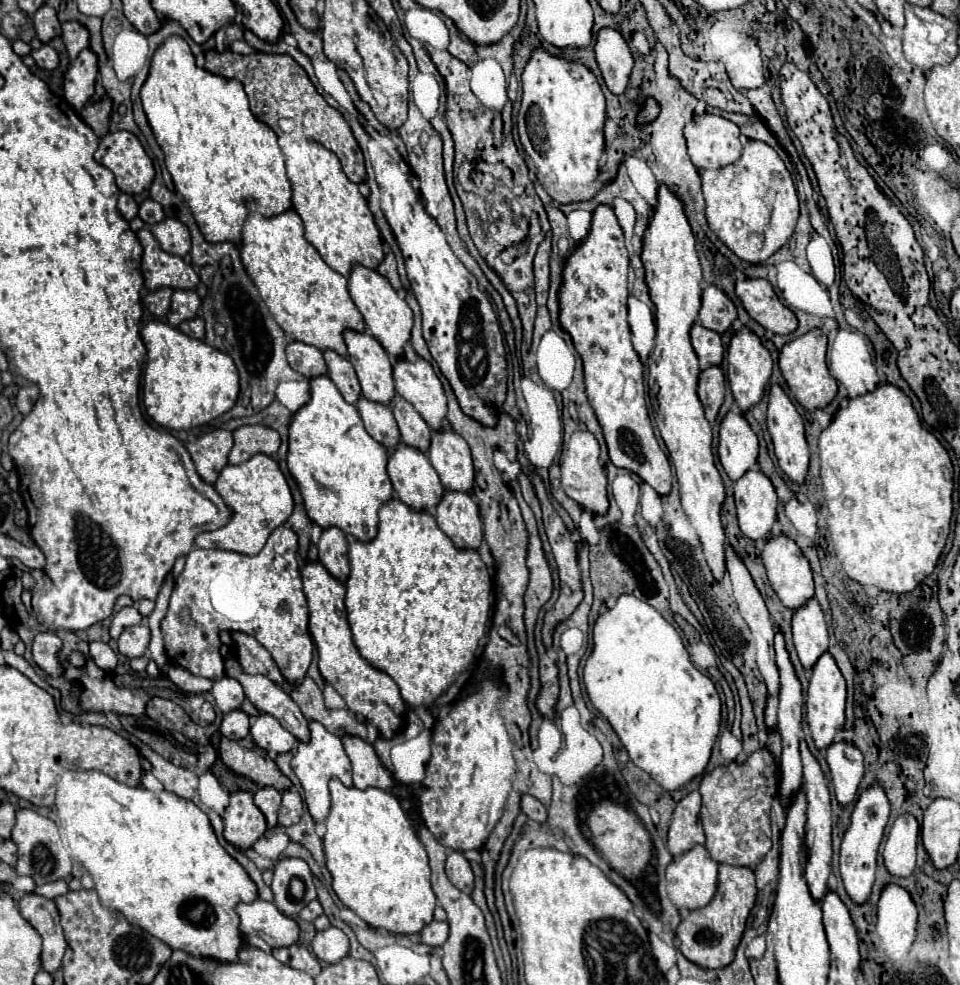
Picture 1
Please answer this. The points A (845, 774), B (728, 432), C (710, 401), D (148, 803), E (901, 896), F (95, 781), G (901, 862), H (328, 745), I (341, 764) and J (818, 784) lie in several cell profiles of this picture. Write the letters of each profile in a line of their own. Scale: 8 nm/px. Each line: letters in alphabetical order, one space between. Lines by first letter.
A
B
C
D F
E
G
H I
J

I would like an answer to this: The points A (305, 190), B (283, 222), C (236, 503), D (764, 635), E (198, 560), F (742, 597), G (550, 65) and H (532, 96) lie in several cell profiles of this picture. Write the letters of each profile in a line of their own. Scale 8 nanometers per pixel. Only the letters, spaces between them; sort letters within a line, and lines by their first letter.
A
B
C
D F
E
G H

